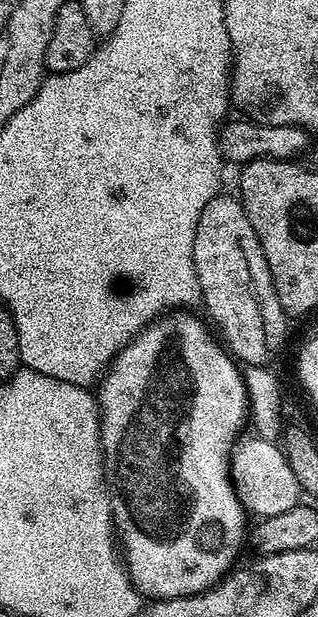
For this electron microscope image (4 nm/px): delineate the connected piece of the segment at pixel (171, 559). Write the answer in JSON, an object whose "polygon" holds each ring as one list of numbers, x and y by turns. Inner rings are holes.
{"polygon":[[173,310,156,317,114,356,112,363,100,377,101,389,96,389,95,392,101,419,101,455,105,457,105,483,110,495,109,507,113,514,115,536,119,541,120,551,121,548,125,551,123,567,133,587,145,598,179,599,181,596,193,596,209,590,224,580,230,569,237,564,237,555,245,544,247,509,237,496,231,479,231,453,238,443,237,435,240,434,241,427,244,424,246,427,247,424,247,413,251,408,249,393,246,391,245,377,238,361,218,343,212,331,209,333,205,329,206,321,202,320,192,316,189,310]]}

